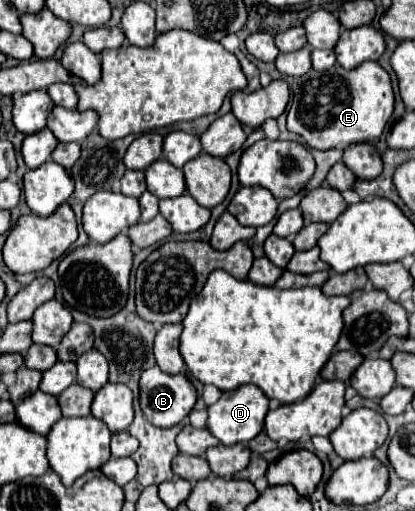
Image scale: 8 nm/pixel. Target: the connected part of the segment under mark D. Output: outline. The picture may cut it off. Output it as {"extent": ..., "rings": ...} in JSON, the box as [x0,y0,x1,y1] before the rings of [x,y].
{"extent":[208,386,268,446],"rings":[[[240,386],[238,390],[222,392],[222,398],[208,406],[208,430],[226,446],[238,444],[238,442],[250,442],[254,436],[258,436],[264,428],[264,418],[268,412],[268,398],[258,386]]]}

